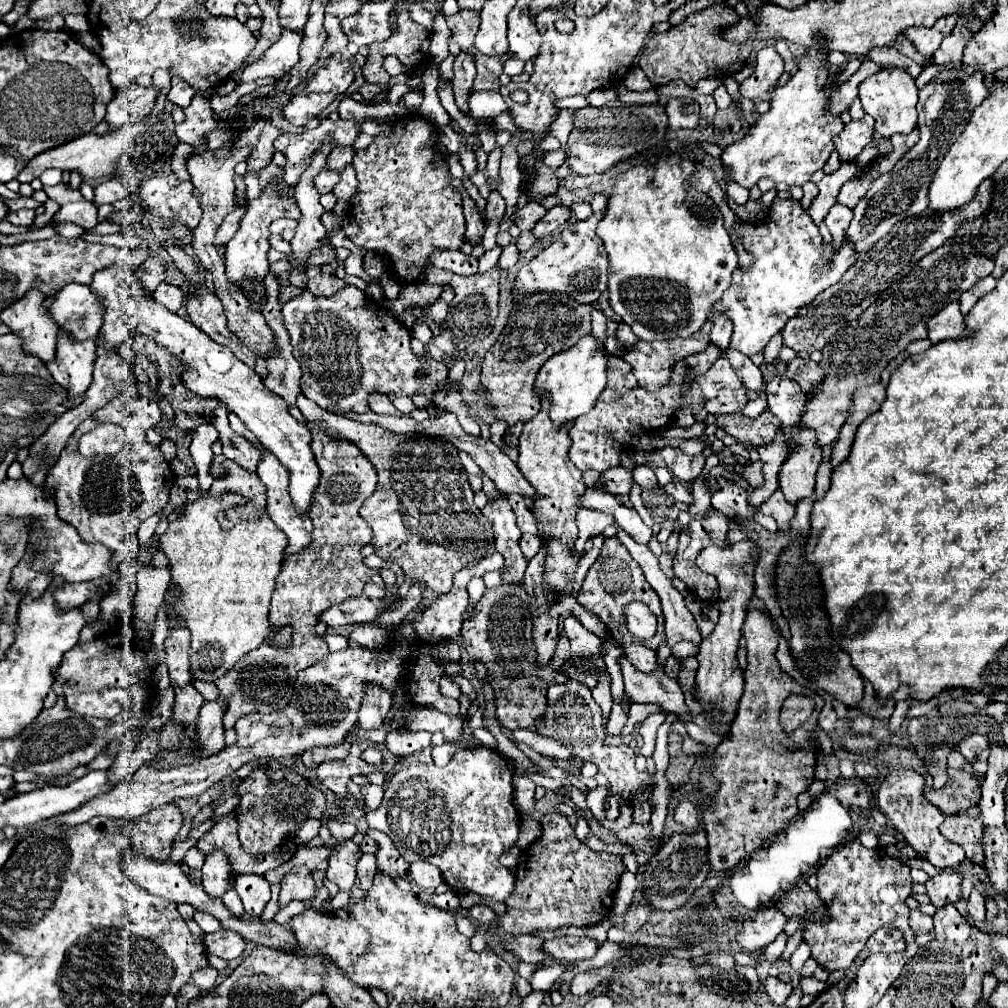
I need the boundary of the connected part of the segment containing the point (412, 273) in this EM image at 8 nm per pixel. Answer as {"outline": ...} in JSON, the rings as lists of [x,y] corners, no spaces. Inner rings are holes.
{"outline":[[[413,116],[407,120],[397,120],[395,128],[385,132],[385,136],[375,136],[373,144],[359,150],[353,158],[359,180],[359,206],[353,212],[355,220],[361,224],[361,232],[353,236],[351,242],[375,254],[391,256],[393,272],[403,284],[419,282],[419,278],[429,270],[425,260],[435,246],[459,250],[465,242],[461,196],[457,196],[449,184],[449,166],[447,162],[431,166],[437,144],[437,128],[421,116]],[[449,222],[451,232],[443,232]]]}

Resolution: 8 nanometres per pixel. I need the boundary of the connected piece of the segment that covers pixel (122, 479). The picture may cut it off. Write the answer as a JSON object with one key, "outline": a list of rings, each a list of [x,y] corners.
{"outline":[[[107,404],[105,408],[101,408],[99,412],[95,412],[91,418],[87,418],[85,422],[81,422],[77,426],[77,432],[71,434],[67,446],[61,452],[61,458],[57,460],[57,464],[53,468],[49,468],[47,478],[45,478],[45,494],[47,498],[51,498],[57,506],[57,516],[65,522],[69,522],[71,526],[77,528],[77,532],[81,534],[81,538],[85,542],[101,542],[107,548],[113,548],[115,556],[117,556],[117,564],[123,560],[137,560],[137,528],[139,524],[151,516],[163,510],[163,506],[169,500],[169,490],[173,484],[173,470],[171,464],[163,458],[159,448],[153,448],[143,436],[139,440],[133,442],[133,462],[131,464],[123,464],[119,462],[119,466],[99,466],[97,458],[85,458],[79,452],[79,438],[93,430],[97,424],[101,422],[119,422],[125,414],[121,410],[117,410],[113,404]]]}

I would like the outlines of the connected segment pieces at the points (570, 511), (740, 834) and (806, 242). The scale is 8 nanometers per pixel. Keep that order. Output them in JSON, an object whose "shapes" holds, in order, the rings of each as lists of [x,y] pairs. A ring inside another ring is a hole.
{"shapes":[[[[545,398],[541,402],[541,410],[535,418],[525,422],[521,440],[519,440],[519,460],[517,466],[523,472],[523,476],[531,482],[533,488],[537,488],[537,494],[547,500],[537,500],[533,504],[535,518],[539,520],[539,534],[547,540],[547,560],[545,560],[545,582],[551,588],[551,600],[553,594],[571,592],[573,584],[573,572],[577,564],[577,556],[571,556],[569,552],[575,548],[577,540],[577,526],[575,526],[575,514],[581,508],[579,496],[585,492],[585,484],[581,478],[581,470],[569,460],[569,448],[571,438],[569,430],[573,422],[565,422],[561,428],[553,426],[553,420],[549,418],[551,402]]],[[[747,610],[747,618],[743,624],[743,636],[747,638],[747,668],[745,668],[745,692],[739,700],[737,716],[731,722],[729,734],[723,738],[723,742],[717,746],[717,756],[713,758],[713,772],[717,774],[717,780],[721,782],[721,788],[717,796],[713,798],[711,806],[701,812],[705,830],[707,830],[707,842],[709,842],[709,864],[711,864],[711,876],[719,876],[721,872],[727,872],[741,864],[745,858],[749,858],[771,834],[781,830],[789,824],[789,820],[799,812],[797,808],[797,796],[805,790],[809,790],[811,782],[815,780],[815,764],[817,764],[817,742],[815,742],[815,728],[817,718],[823,708],[821,696],[815,696],[817,706],[807,724],[787,734],[781,726],[779,712],[783,706],[783,700],[789,694],[807,694],[807,688],[803,688],[797,680],[793,680],[789,674],[785,674],[775,658],[779,636],[771,626],[771,620],[761,614],[759,610]]],[[[777,196],[767,220],[757,224],[743,222],[737,232],[741,232],[745,250],[755,256],[755,264],[751,272],[741,268],[733,272],[733,282],[713,306],[713,314],[725,312],[733,320],[729,348],[751,356],[755,352],[763,352],[767,342],[783,330],[789,318],[797,316],[801,306],[809,304],[817,294],[841,280],[855,262],[855,252],[847,242],[841,244],[837,254],[833,254],[833,246],[823,246],[819,228],[795,198],[785,200]]]]}

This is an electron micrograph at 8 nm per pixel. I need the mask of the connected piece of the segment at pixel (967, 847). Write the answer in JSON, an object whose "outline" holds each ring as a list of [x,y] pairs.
{"outline":[[[947,816],[945,822],[941,824],[941,834],[951,840],[957,842],[959,846],[963,846],[965,854],[973,860],[973,862],[983,862],[983,852],[981,852],[981,820],[979,818],[971,818],[971,816]]]}

